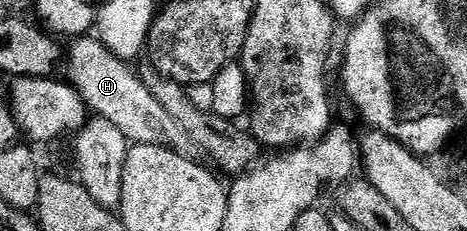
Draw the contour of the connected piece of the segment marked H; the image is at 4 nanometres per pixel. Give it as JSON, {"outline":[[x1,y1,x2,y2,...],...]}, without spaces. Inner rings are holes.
{"outline":[[82,36,72,43,73,46,69,52,67,50,67,60,69,56,69,78,74,90,81,96,81,101,96,117,107,120,115,124,119,132,123,132,126,143,136,144,138,146,166,146,168,148,177,148,182,145,181,130,173,125,171,116,160,107,159,102,155,100,140,79,131,71,124,61,121,61,111,51,99,42,96,37]]}

